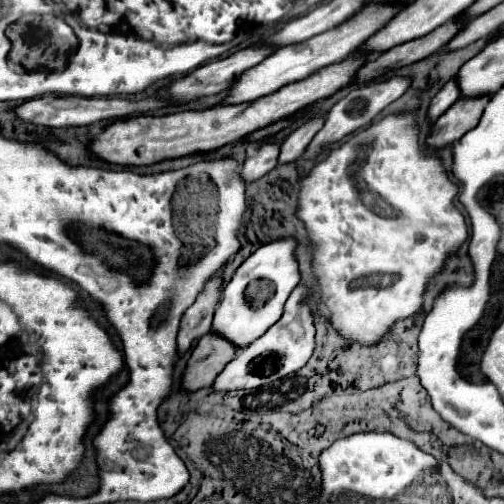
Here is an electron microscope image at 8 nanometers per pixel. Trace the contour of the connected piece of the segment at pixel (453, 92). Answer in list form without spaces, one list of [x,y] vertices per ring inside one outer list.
[[[449,80],[449,82],[439,90],[439,94],[431,100],[431,104],[429,104],[429,108],[427,108],[427,120],[429,120],[429,122],[435,122],[457,98],[459,98],[459,88],[457,88],[455,80]]]

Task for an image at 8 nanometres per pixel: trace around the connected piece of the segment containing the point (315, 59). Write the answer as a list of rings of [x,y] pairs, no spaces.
[[[367,4],[361,14],[357,12],[355,18],[343,22],[341,26],[327,30],[323,34],[317,34],[317,36],[309,38],[307,42],[299,42],[295,46],[285,46],[285,48],[275,50],[269,58],[265,58],[265,62],[259,62],[257,66],[253,66],[253,70],[245,70],[245,74],[241,74],[241,78],[237,78],[237,84],[233,84],[229,88],[227,96],[223,98],[223,102],[219,106],[253,102],[257,98],[277,92],[285,84],[305,80],[307,76],[311,76],[315,70],[319,70],[323,66],[343,62],[343,58],[351,56],[357,50],[357,46],[361,46],[361,42],[365,42],[371,34],[375,34],[375,30],[385,26],[385,22],[389,22],[399,10],[403,10],[403,6],[399,6],[399,4],[395,4],[395,6],[393,4]]]

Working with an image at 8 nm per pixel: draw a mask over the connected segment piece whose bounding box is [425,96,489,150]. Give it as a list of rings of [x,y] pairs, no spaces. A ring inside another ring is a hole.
[[[489,96],[479,98],[459,98],[433,126],[431,134],[425,138],[427,146],[433,150],[445,148],[459,140],[467,130],[473,130],[479,124],[479,118],[483,114],[485,104],[489,102]]]

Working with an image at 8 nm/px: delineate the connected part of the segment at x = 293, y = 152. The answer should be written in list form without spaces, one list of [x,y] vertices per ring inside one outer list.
[[[313,118],[309,122],[305,122],[303,126],[299,126],[295,132],[291,132],[283,144],[281,144],[281,154],[279,154],[279,164],[289,164],[295,162],[307,148],[307,144],[311,142],[311,138],[319,132],[319,128],[323,126],[325,118]]]

